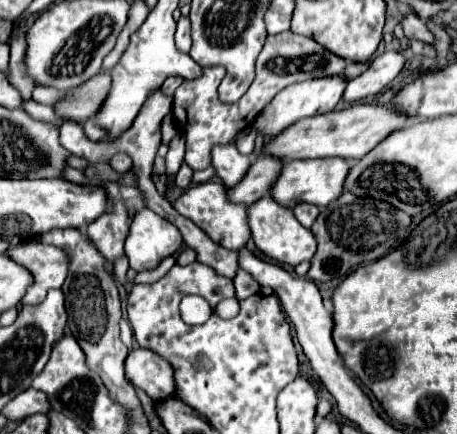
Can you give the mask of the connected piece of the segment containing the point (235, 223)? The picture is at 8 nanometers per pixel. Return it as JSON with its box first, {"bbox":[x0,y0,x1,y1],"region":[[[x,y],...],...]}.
{"bbox":[171,182,251,250],"region":[[[221,182],[193,184],[185,190],[185,194],[175,198],[171,204],[181,216],[193,220],[199,228],[203,228],[215,242],[219,242],[227,250],[239,250],[251,238],[249,236],[249,222],[247,222],[247,206],[233,204],[229,200],[229,188]]]}

